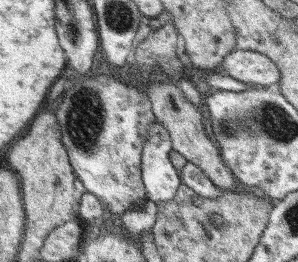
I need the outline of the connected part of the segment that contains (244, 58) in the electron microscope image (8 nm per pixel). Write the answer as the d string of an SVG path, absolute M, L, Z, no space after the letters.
M232 50L222 59L219 70L234 80L248 85L276 88L280 79L277 65L254 51Z

